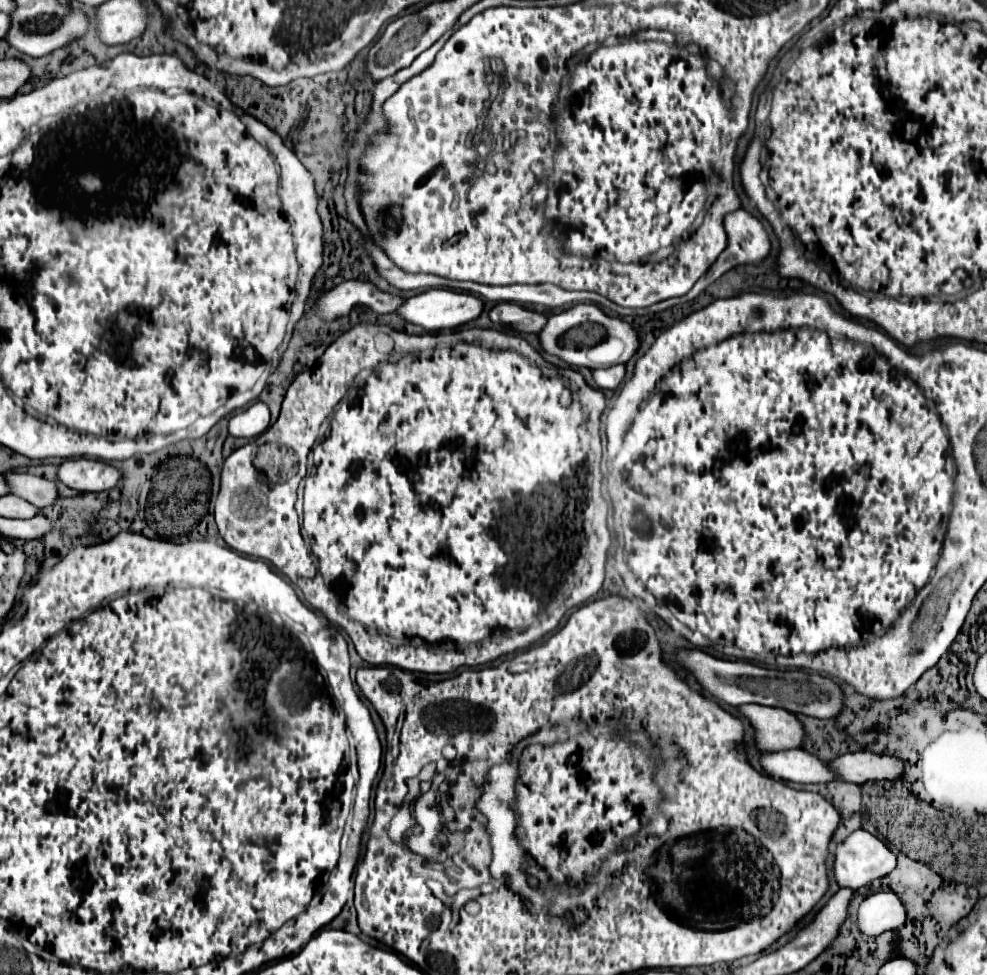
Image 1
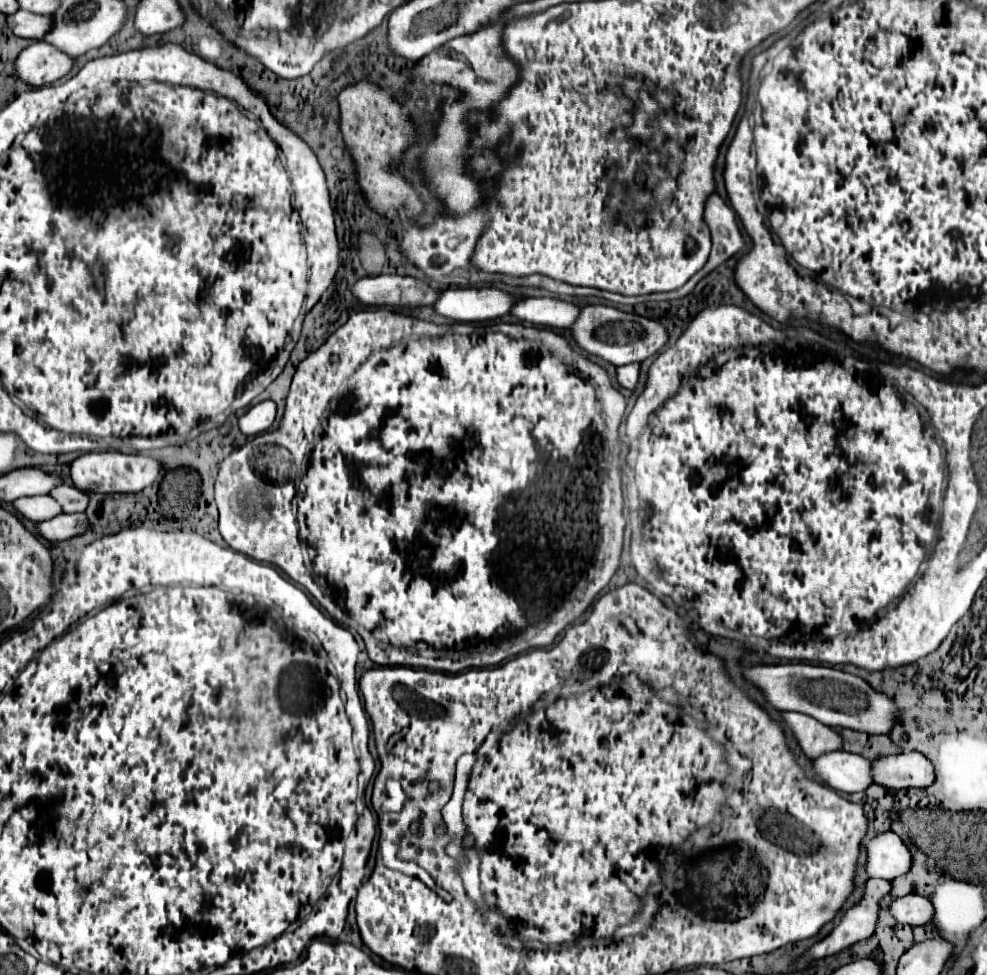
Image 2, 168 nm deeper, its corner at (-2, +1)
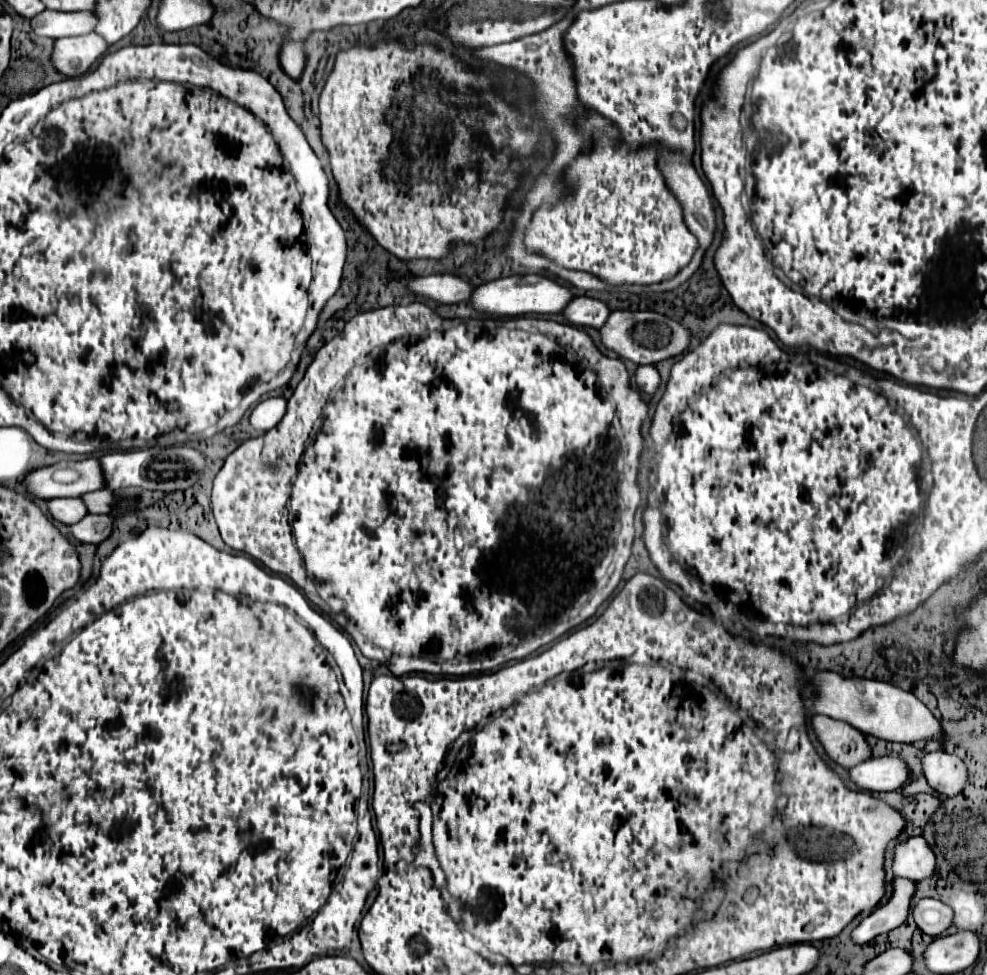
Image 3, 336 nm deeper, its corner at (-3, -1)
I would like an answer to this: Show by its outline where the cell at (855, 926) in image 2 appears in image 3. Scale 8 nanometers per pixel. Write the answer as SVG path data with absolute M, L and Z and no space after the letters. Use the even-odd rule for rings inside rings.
M897 878L893 882L893 896L887 904L875 908L851 934L853 942L857 944L867 944L875 936L891 932L893 928L899 928L907 916L909 916L909 906L911 898L917 892L917 882L911 882L909 878Z

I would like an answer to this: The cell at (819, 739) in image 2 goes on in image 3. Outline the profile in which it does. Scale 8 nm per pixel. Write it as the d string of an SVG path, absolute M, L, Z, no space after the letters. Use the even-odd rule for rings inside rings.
M813 716L813 728L825 752L837 764L851 768L871 758L871 746L865 734L851 724L827 716Z

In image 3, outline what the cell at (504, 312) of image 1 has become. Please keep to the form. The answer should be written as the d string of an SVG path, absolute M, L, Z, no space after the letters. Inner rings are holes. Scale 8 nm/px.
M581 296L581 298L575 298L571 300L571 304L563 310L563 314L569 318L569 322L573 322L575 326L593 326L593 328L601 328L611 310L605 302L601 300L595 300L595 298L587 298L587 296Z

